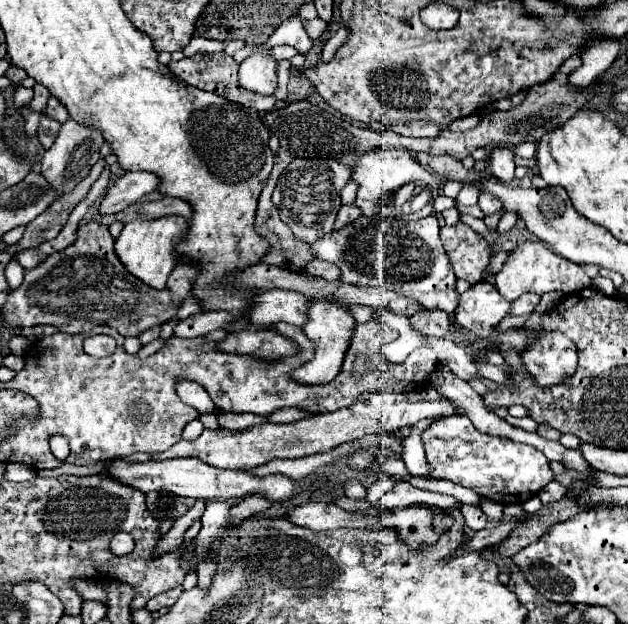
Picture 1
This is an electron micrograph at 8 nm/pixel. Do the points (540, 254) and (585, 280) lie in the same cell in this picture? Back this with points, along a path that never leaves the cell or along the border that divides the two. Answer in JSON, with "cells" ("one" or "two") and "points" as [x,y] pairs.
{"cells":"one","points":[[553,264],[558,275]]}

